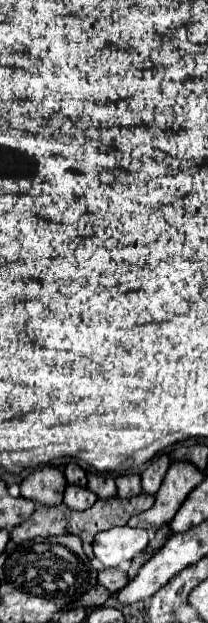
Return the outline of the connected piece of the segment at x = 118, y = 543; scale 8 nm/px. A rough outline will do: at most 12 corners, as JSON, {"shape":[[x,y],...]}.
{"shape":[[110,528],[94,538],[94,554],[120,566],[148,546],[142,528]]}

